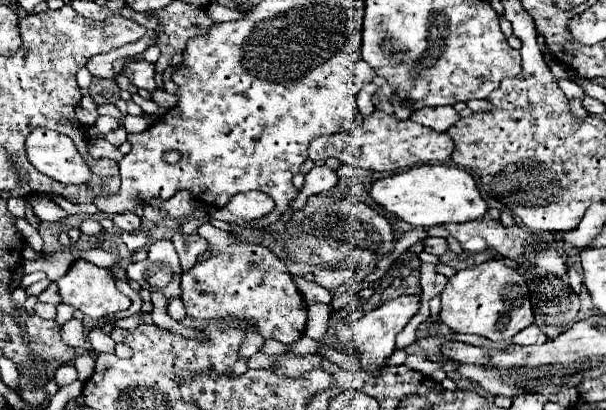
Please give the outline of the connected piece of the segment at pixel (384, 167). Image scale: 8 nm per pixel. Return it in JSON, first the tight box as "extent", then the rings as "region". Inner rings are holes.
{"extent":[309,111,455,173],"region":[[[375,111],[369,119],[365,119],[353,131],[315,137],[309,147],[309,159],[323,163],[327,157],[337,157],[343,163],[349,163],[361,169],[371,169],[379,173],[397,173],[407,167],[415,167],[423,163],[447,163],[451,161],[453,151],[455,151],[455,145],[447,133],[437,133],[411,119],[399,121],[393,115]]]}

